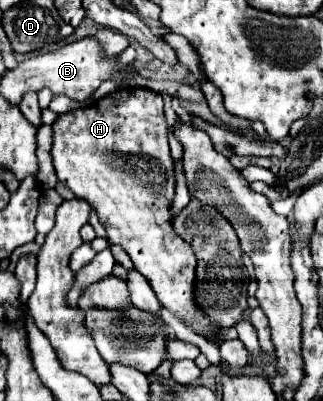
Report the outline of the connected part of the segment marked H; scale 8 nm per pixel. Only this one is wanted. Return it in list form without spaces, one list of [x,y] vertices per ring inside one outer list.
[[[120,88],[104,98],[94,100],[88,108],[78,108],[60,114],[54,124],[54,146],[52,158],[58,180],[68,184],[78,198],[84,198],[100,216],[106,228],[108,240],[120,244],[132,258],[134,268],[144,274],[156,292],[164,308],[168,308],[182,324],[192,328],[196,334],[220,334],[212,320],[202,312],[194,300],[194,272],[196,256],[188,242],[184,242],[172,226],[172,202],[174,202],[174,160],[170,158],[168,132],[164,122],[164,100],[160,94],[146,88]]]

